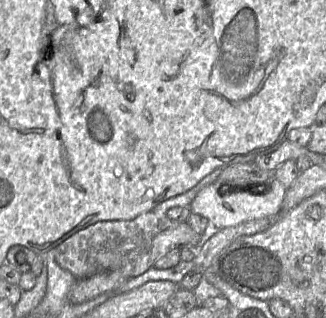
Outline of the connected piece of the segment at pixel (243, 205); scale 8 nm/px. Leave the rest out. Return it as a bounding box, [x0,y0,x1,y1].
[189,177,287,230]

